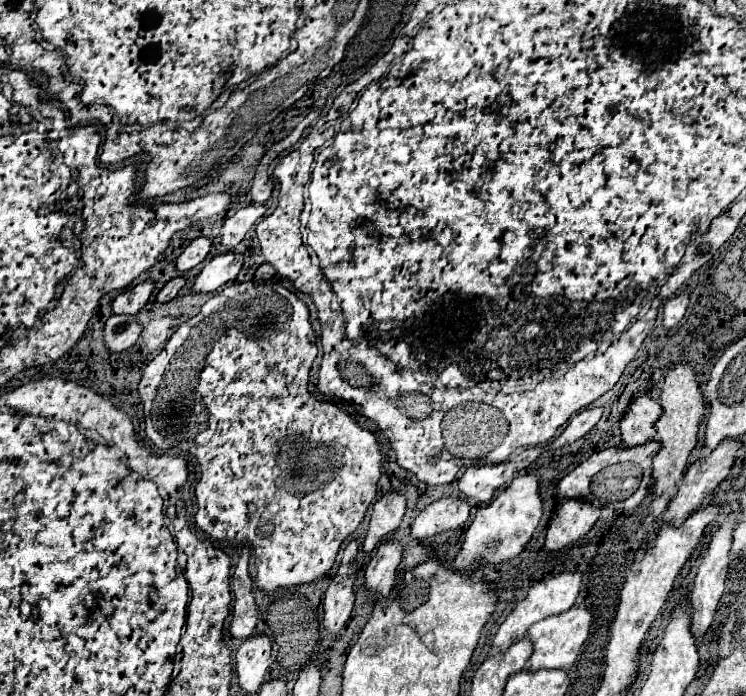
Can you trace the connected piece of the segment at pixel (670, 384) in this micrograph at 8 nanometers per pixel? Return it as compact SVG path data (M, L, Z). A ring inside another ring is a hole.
M674 364L672 372L666 376L666 382L662 386L662 416L656 422L656 436L660 446L660 452L654 456L654 486L652 486L652 494L654 498L658 496L668 496L672 498L676 494L676 482L684 476L686 470L686 460L690 450L696 446L696 436L698 436L698 426L702 422L704 416L704 398L702 392L698 388L698 382L694 378L692 368L688 368L688 364Z

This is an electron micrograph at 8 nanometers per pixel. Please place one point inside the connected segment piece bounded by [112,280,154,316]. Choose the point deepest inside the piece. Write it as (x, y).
(129, 302)

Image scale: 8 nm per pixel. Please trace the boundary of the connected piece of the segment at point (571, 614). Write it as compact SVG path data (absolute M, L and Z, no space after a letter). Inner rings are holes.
M572 606L568 612L564 614L556 614L556 616L550 616L550 618L544 618L536 624L532 624L528 628L528 638L534 646L534 652L528 660L528 666L532 672L536 670L542 670L542 668L556 668L556 670L568 670L578 652L580 652L580 646L584 644L584 640L588 638L588 632L590 632L590 624L592 624L592 614L584 608L584 606Z

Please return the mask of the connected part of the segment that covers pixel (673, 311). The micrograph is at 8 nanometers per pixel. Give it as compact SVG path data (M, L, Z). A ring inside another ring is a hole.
M678 294L678 296L670 298L670 300L664 304L662 326L664 326L666 330L670 330L672 326L676 326L676 324L684 318L686 306L688 306L688 294Z

